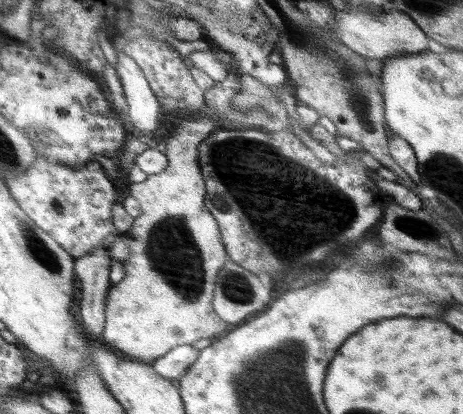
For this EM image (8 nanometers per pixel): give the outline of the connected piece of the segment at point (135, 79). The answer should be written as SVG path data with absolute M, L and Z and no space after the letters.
M121 52L117 53L115 69L126 97L129 121L137 129L159 133L163 129L157 118L161 117L160 103L151 91L143 70L134 58Z

